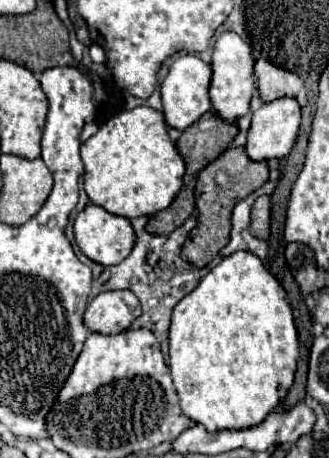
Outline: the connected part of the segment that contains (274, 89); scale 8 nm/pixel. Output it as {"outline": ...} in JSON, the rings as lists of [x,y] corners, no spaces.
{"outline":[[[266,60],[256,62],[254,76],[256,76],[256,82],[258,82],[262,102],[272,102],[272,100],[278,100],[282,96],[298,98],[300,90],[304,88],[304,84],[298,76],[294,76],[286,70],[280,70]]]}

